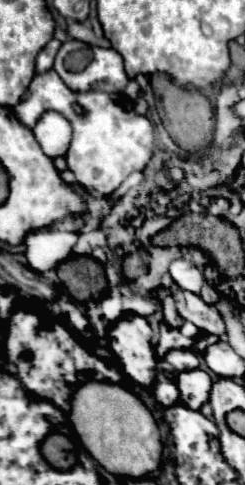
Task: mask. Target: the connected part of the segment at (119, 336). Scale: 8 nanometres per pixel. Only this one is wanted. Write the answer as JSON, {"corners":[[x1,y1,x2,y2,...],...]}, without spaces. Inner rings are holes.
{"corners":[[125,314,107,332,109,348,117,354,125,374,137,384,149,386,155,380,155,356,151,348,151,326,139,314]]}

